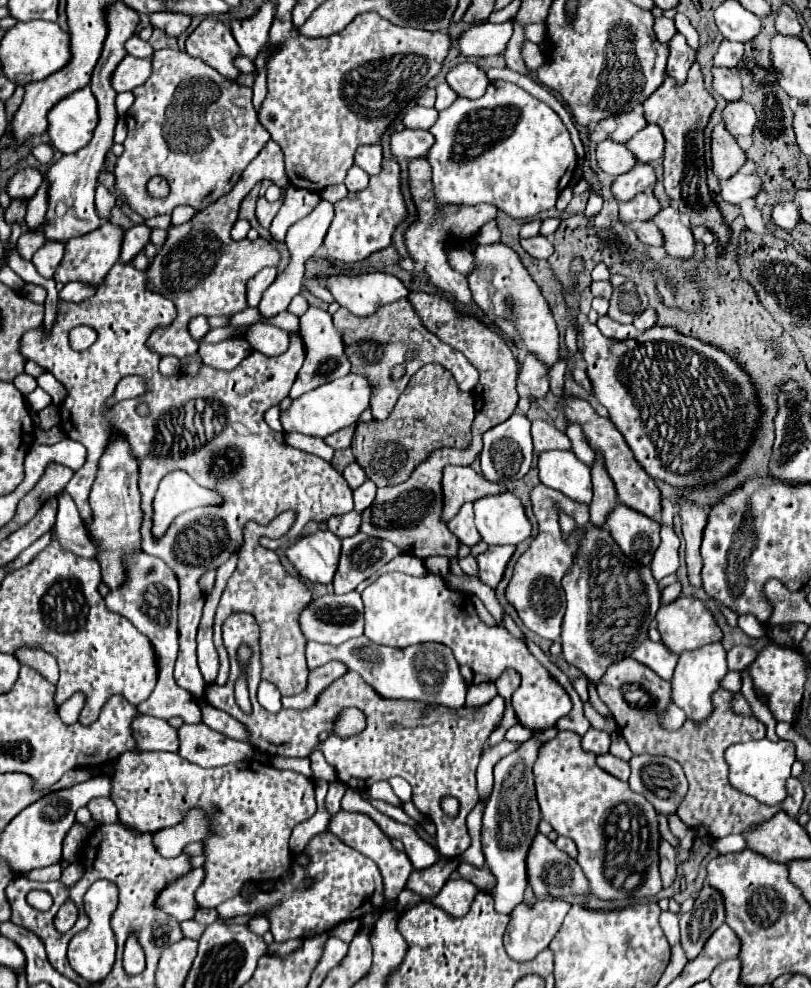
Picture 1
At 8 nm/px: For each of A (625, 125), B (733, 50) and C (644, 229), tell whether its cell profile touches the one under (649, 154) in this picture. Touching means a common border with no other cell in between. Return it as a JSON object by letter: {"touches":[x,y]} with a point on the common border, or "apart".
{"A":{"touches":[635,133]},"B":"apart","C":"apart"}

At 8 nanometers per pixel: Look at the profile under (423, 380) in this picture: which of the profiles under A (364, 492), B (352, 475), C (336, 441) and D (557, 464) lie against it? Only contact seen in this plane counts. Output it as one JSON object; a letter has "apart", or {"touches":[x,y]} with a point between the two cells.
{"A":{"touches":[372,481]},"B":{"touches":[361,468]},"C":{"touches":[352,436]},"D":"apart"}

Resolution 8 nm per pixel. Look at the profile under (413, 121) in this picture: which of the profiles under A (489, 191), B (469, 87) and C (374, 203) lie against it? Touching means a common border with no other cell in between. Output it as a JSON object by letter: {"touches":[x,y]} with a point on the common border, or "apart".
{"A":{"touches":[434,122]},"B":"apart","C":"apart"}

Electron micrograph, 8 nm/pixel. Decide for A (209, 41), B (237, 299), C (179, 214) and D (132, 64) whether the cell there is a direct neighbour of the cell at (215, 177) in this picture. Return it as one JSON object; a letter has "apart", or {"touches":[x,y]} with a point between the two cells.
{"A":{"touches":[209,65]},"B":{"touches":[238,180]},"C":{"touches":[183,205]},"D":{"touches":[147,77]}}

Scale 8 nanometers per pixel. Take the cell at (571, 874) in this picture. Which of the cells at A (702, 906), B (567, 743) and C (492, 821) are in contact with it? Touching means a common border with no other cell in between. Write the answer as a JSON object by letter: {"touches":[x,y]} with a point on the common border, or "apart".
{"A":"apart","B":{"touches":[583,874]},"C":{"touches":[524,859]}}

